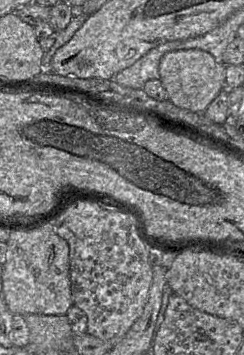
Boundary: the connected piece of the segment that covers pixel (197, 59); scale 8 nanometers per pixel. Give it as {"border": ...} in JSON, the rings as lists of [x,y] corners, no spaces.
{"border":[[[183,49],[167,52],[160,60],[160,81],[168,100],[177,107],[203,113],[213,99],[225,88],[225,68],[208,52],[201,49]]]}

